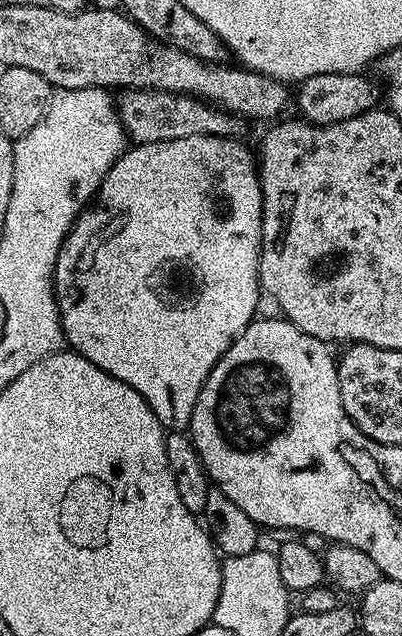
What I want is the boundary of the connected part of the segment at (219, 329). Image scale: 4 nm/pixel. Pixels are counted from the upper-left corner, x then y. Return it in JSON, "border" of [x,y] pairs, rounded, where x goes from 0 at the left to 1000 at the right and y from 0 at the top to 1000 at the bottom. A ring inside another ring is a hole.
{"border":[[[480,214],[428,217],[418,223],[333,226],[316,231],[294,253],[254,281],[239,313],[201,333],[159,374],[134,420],[134,467],[144,476],[144,500],[154,506],[162,539],[197,560],[219,563],[249,582],[279,588],[299,601],[328,607],[388,651],[415,676],[463,676],[488,626],[537,569],[577,544],[577,538],[637,497],[637,475],[647,464],[642,414],[652,398],[652,288],[642,278],[642,253],[590,219],[560,214]]]}

